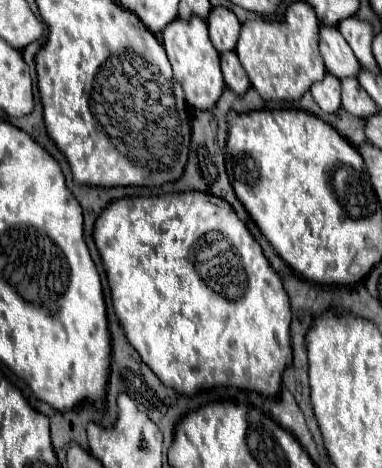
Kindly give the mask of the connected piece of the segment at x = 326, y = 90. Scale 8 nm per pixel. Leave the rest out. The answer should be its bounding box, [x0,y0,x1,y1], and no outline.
[310,74,340,112]

